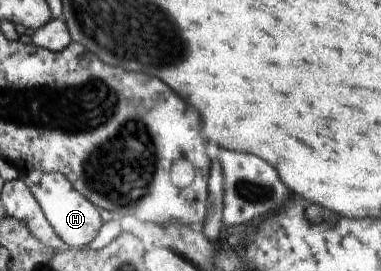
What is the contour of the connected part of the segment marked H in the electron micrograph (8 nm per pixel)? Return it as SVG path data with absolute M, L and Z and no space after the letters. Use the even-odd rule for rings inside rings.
M30 167L25 171L19 170L18 179L23 180L40 205L49 225L69 247L81 250L84 245L90 244L95 239L103 224L99 212L82 193L73 187L66 175L59 172L42 172Z

